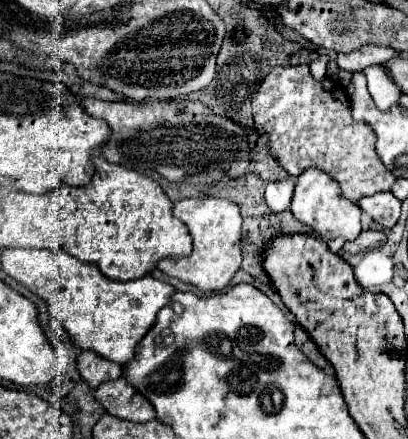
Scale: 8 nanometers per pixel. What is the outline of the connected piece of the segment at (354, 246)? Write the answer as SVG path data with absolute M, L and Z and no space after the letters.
M365 229L361 231L361 235L355 241L349 241L343 245L343 251L355 255L367 249L381 249L385 245L385 233L383 231L373 231L373 229Z

